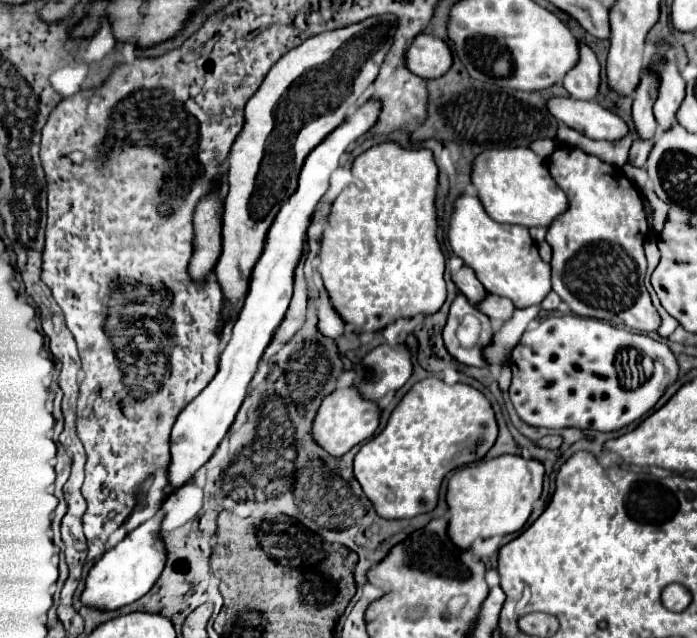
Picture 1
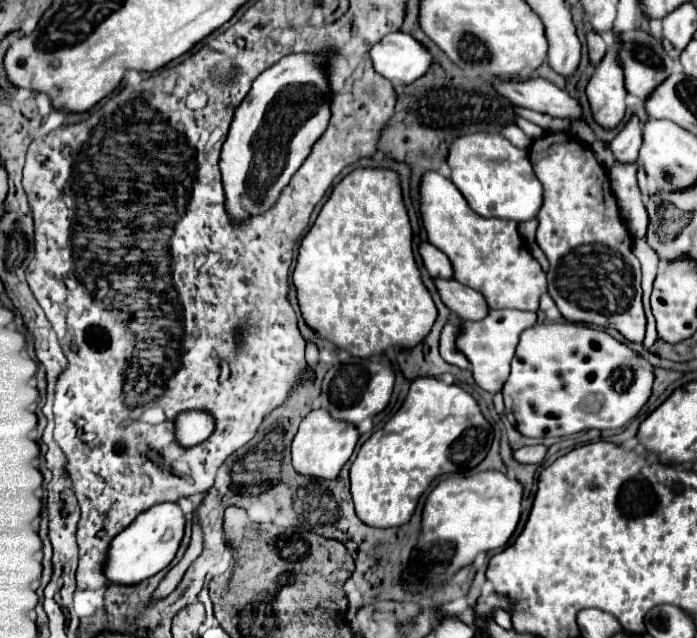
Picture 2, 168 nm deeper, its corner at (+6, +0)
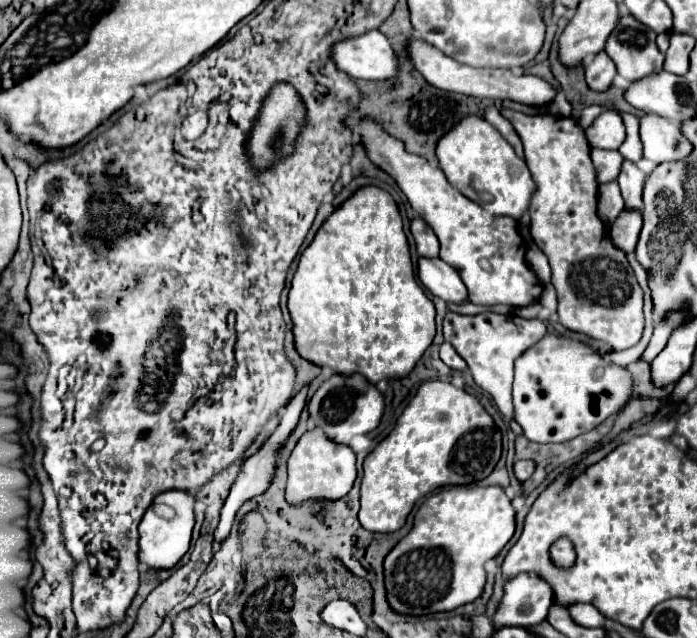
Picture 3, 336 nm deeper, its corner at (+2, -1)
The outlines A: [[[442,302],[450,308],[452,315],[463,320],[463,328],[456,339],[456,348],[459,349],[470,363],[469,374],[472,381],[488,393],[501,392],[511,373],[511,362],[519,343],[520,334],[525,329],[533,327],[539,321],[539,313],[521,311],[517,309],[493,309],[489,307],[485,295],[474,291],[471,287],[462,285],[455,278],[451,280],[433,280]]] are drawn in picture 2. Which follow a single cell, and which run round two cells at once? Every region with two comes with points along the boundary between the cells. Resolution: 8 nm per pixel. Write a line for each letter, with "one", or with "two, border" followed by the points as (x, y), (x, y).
A: two, border (490, 309), (486, 316), (480, 320), (463, 320)

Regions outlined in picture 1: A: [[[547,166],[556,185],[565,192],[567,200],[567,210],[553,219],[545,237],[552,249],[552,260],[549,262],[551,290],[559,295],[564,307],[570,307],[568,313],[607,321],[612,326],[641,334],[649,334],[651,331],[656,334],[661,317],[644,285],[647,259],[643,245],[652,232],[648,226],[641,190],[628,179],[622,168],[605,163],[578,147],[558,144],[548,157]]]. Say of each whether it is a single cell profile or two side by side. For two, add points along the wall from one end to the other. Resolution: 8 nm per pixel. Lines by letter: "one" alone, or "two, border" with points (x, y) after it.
A: one

